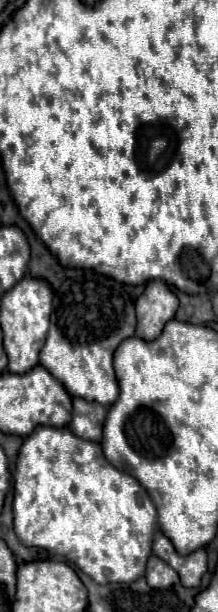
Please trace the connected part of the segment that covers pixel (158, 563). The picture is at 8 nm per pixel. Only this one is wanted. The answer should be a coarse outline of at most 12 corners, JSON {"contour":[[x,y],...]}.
{"contour":[[157,555],[149,557],[145,577],[155,589],[167,589],[179,575]]}

